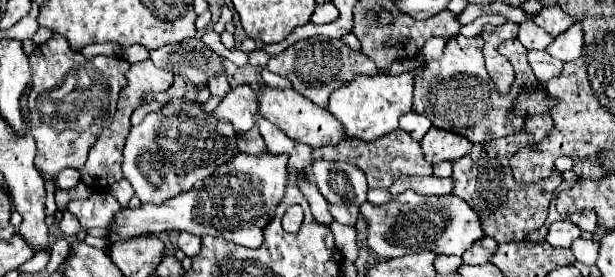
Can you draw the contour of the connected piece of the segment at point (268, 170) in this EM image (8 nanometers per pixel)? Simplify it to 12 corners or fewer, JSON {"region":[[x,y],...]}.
{"region":[[236,154],[194,190],[118,212],[108,242],[160,232],[258,248],[286,154]]}

